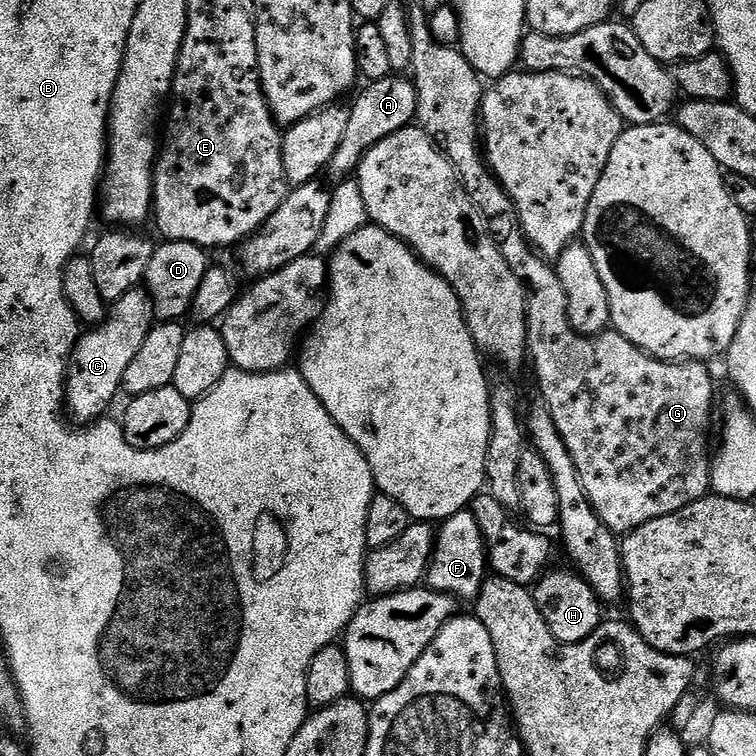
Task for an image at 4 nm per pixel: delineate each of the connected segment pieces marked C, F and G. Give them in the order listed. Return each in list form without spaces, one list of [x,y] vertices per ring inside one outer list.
[[[143,287],[132,288],[122,299],[115,301],[107,313],[106,319],[87,329],[88,333],[81,335],[77,339],[71,355],[70,363],[66,369],[64,377],[64,403],[66,412],[77,425],[87,426],[95,424],[97,420],[105,415],[104,412],[112,404],[112,399],[116,395],[121,395],[122,385],[124,383],[124,371],[126,366],[130,366],[131,359],[146,342],[150,331],[150,305],[148,303],[148,294]]]
[[[465,510],[446,518],[436,532],[436,545],[432,551],[432,561],[428,564],[427,587],[441,592],[457,601],[475,601],[480,587],[489,575],[490,565],[484,546],[484,535],[471,510]]]
[[[512,226],[509,232],[504,232],[498,236],[498,243],[502,258],[506,258],[510,270],[514,270],[514,278],[518,278],[524,287],[528,356],[530,357],[530,364],[536,367],[536,380],[540,383],[540,396],[544,399],[541,400],[543,407],[548,409],[550,418],[554,418],[554,426],[558,428],[558,434],[562,436],[566,450],[570,450],[570,458],[574,458],[576,473],[580,475],[580,481],[586,490],[586,498],[598,514],[600,521],[614,533],[627,534],[635,528],[641,528],[646,522],[657,520],[663,516],[672,516],[678,510],[682,510],[696,500],[701,500],[704,496],[709,495],[712,482],[710,452],[708,456],[708,427],[712,424],[712,376],[708,373],[709,365],[694,360],[683,362],[656,360],[652,356],[647,356],[641,348],[634,346],[634,342],[630,342],[624,335],[615,330],[605,330],[599,332],[597,336],[579,336],[568,321],[568,306],[565,304],[565,294],[558,282],[555,267],[528,245],[528,241],[524,239],[524,234],[519,227]]]

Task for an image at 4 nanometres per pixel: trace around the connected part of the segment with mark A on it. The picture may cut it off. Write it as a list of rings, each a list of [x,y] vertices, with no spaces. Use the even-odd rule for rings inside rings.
[[[393,74],[371,81],[367,87],[368,89],[350,104],[346,134],[342,134],[342,142],[338,142],[338,150],[334,150],[334,158],[330,158],[328,163],[326,172],[327,175],[333,176],[333,181],[339,182],[351,177],[360,167],[364,155],[374,146],[378,146],[382,138],[390,138],[390,134],[409,127],[416,119],[416,86],[411,79]]]

